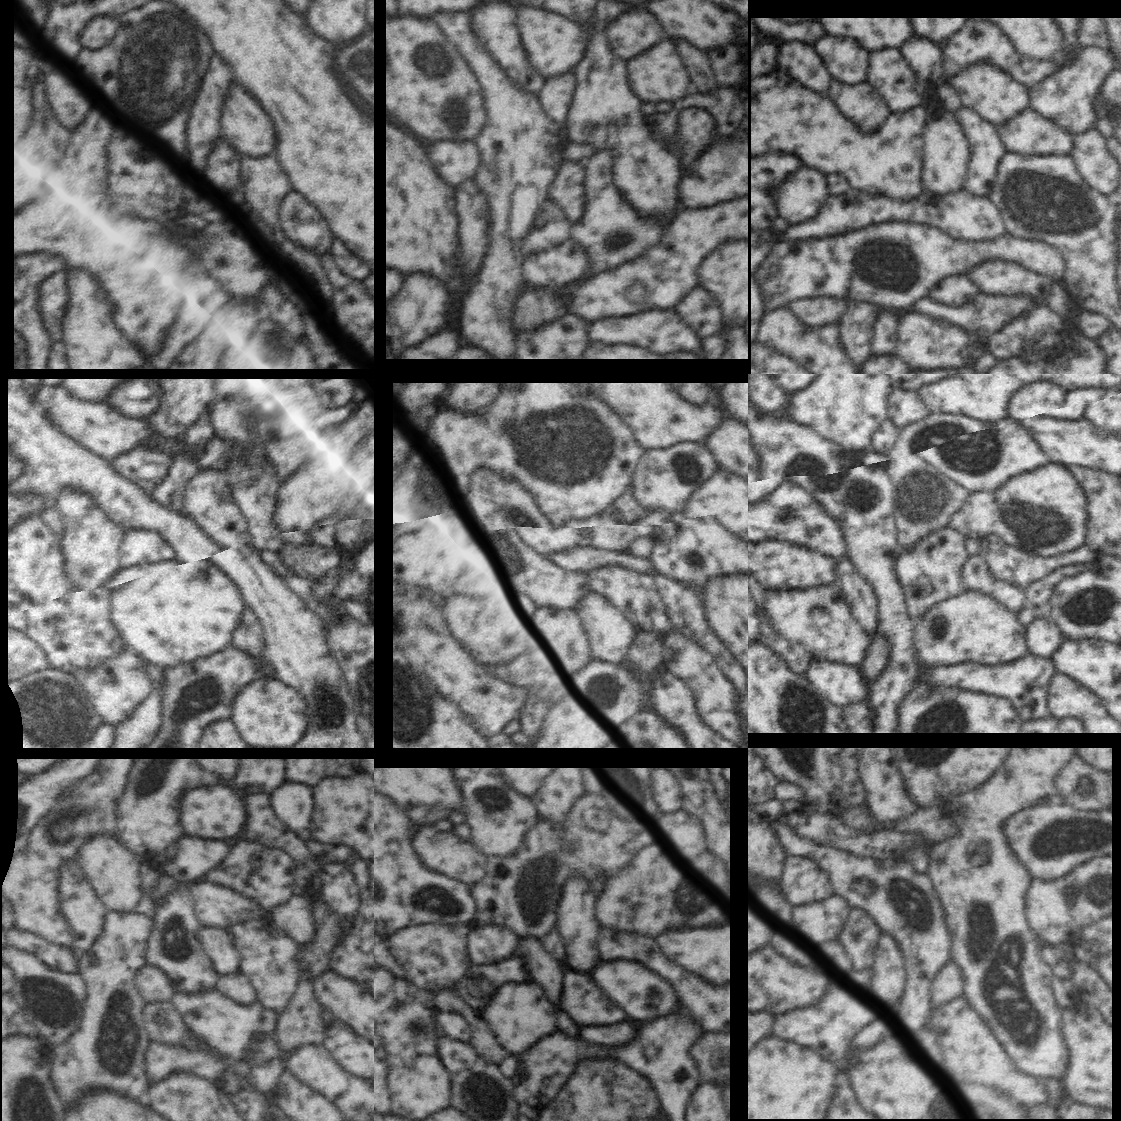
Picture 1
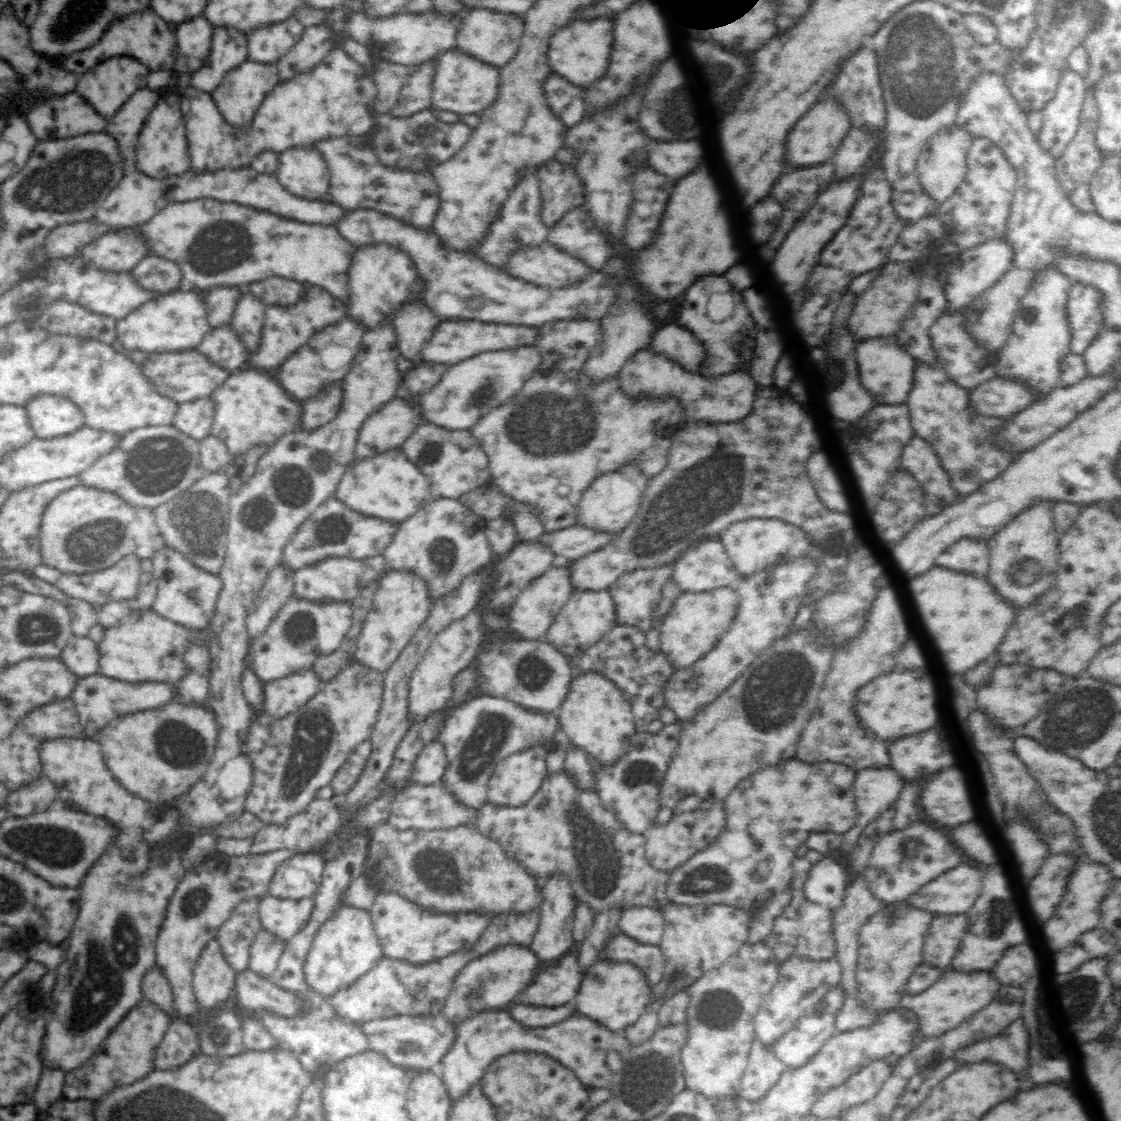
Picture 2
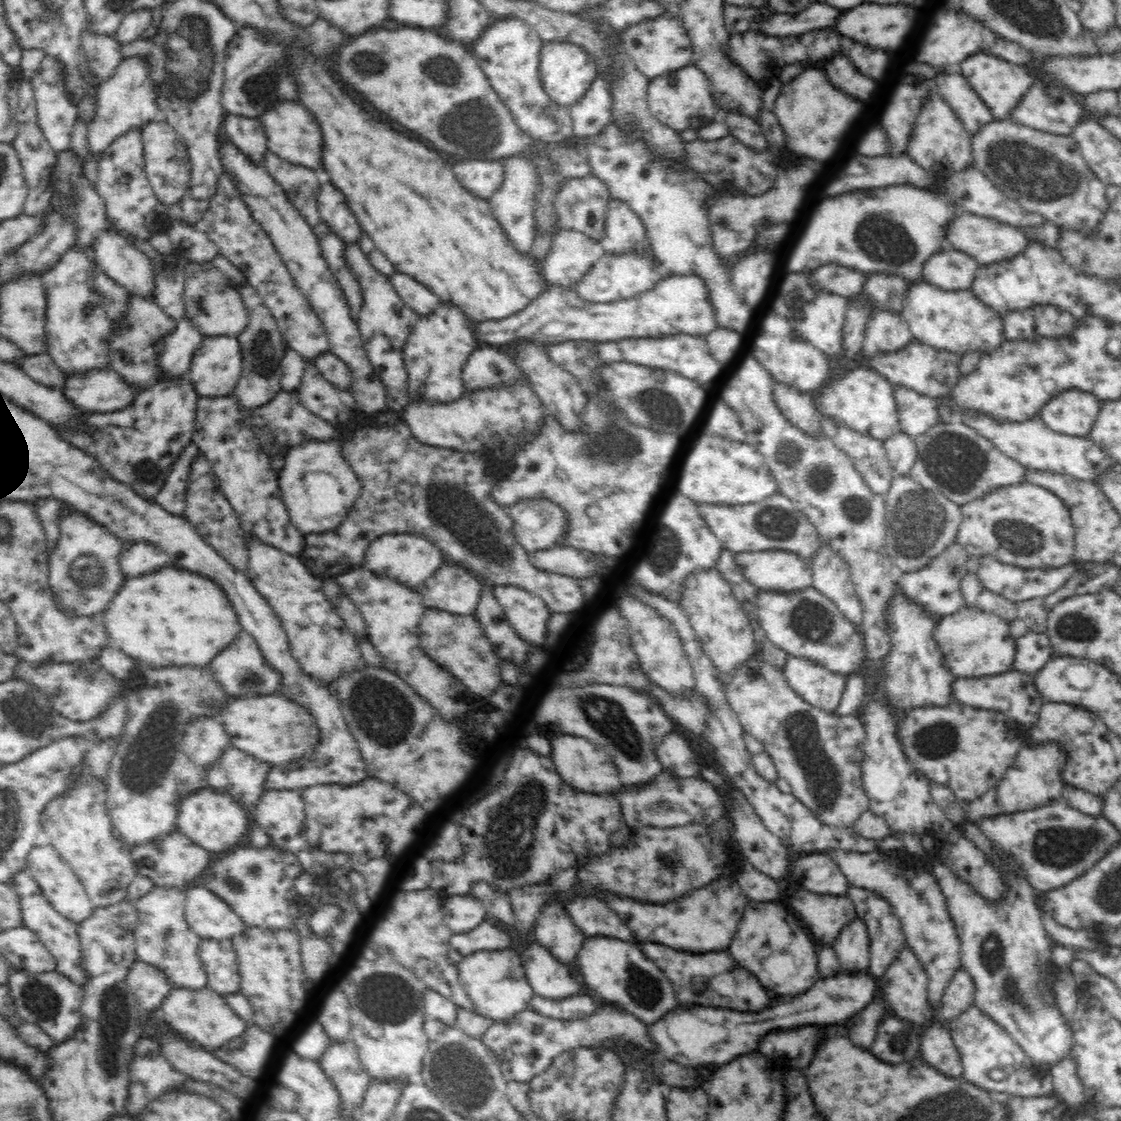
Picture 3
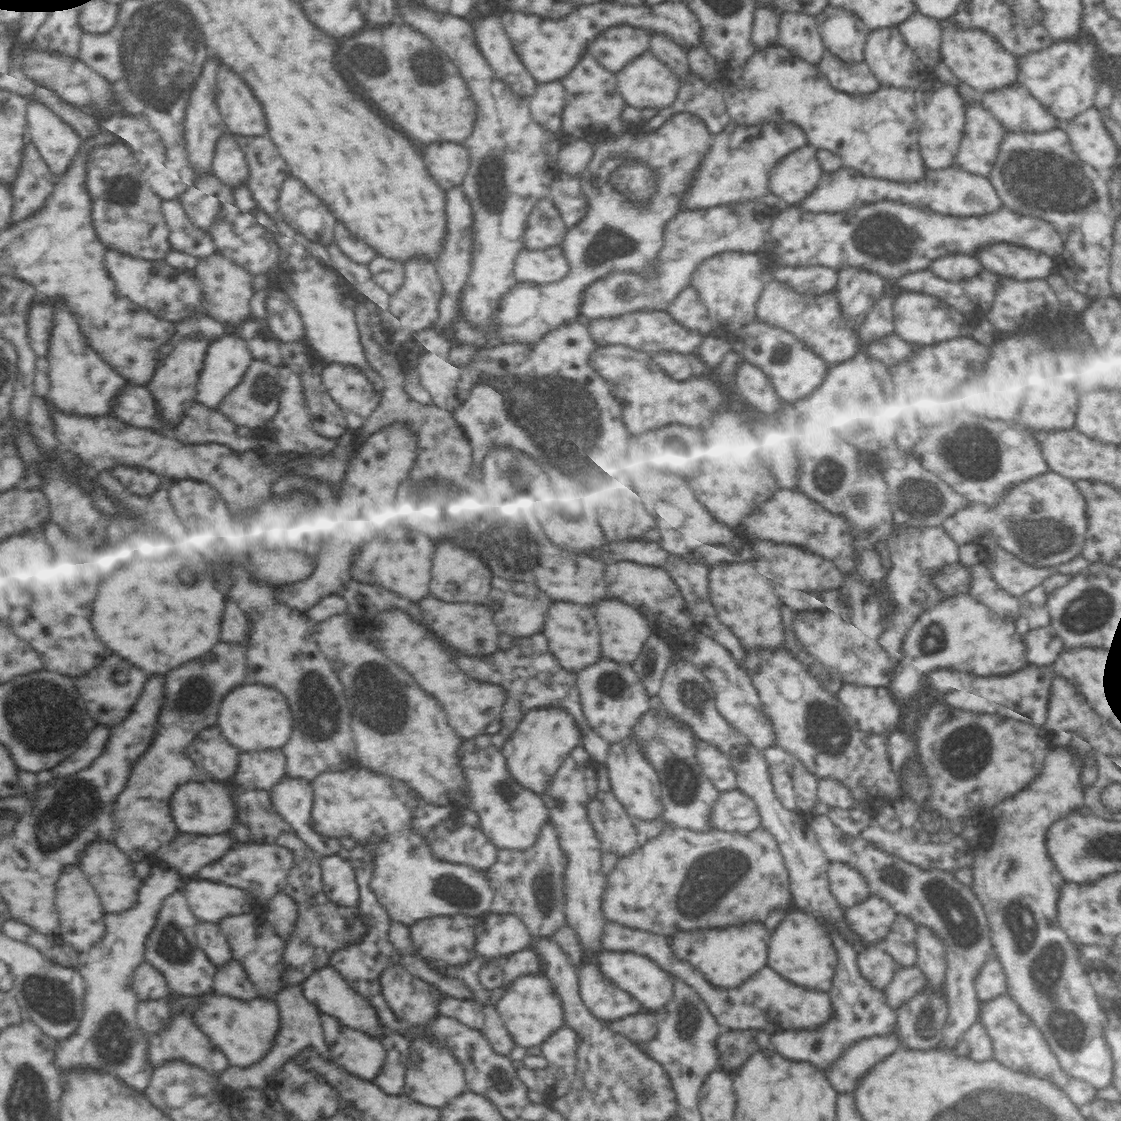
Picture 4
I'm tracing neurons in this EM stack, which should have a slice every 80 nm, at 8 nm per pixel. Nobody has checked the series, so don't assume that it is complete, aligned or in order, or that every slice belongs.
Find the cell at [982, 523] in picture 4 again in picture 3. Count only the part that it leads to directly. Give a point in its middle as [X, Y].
[1024, 526]

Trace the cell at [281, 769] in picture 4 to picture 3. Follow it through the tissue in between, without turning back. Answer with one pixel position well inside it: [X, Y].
[240, 775]

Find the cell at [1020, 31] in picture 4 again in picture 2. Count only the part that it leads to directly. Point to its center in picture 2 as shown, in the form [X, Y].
[143, 36]

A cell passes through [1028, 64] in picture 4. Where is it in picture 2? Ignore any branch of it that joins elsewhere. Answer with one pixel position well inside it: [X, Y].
[43, 78]

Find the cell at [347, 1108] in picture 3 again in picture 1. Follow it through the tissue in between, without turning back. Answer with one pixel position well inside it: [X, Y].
[374, 1092]

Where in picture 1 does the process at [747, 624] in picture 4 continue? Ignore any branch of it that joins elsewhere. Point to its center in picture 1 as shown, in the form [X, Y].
[735, 605]

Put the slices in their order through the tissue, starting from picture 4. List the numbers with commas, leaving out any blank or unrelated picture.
4, 1, 2, 3

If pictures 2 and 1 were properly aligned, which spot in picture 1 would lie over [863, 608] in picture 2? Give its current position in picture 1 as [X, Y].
[316, 620]

